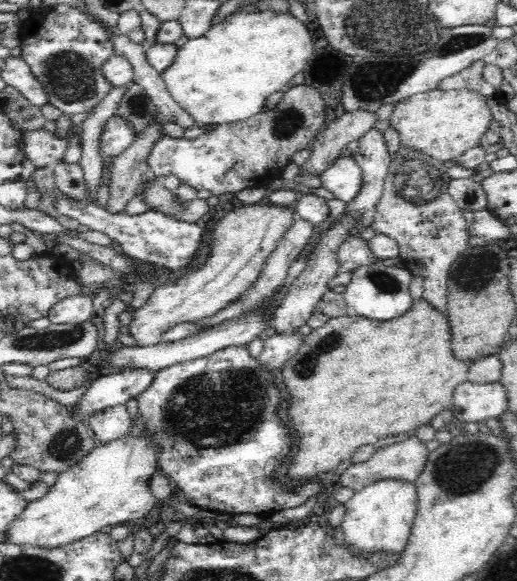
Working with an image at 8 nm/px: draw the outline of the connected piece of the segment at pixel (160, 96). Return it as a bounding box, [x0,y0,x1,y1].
[114,33,197,129]

